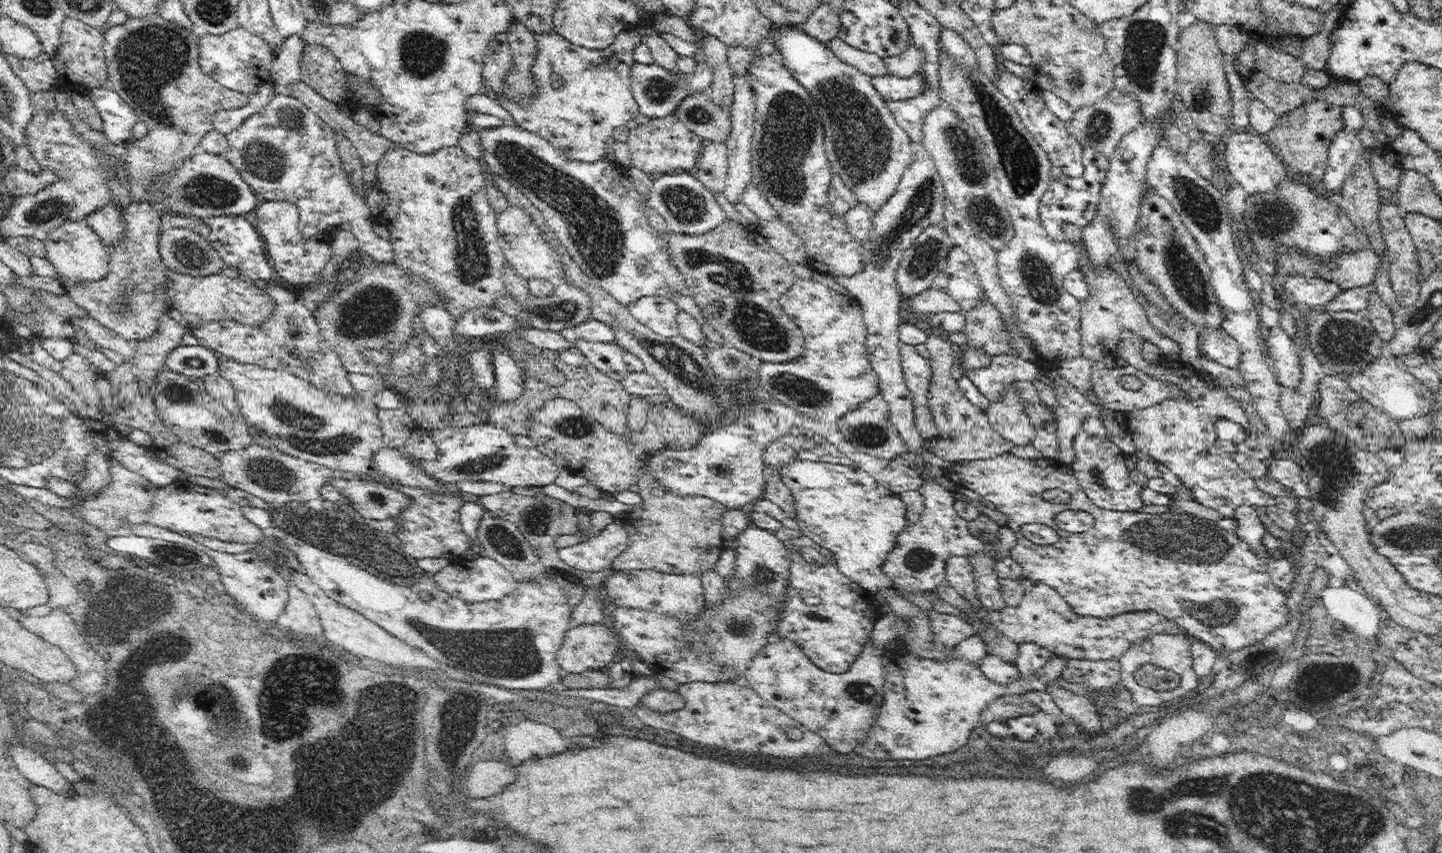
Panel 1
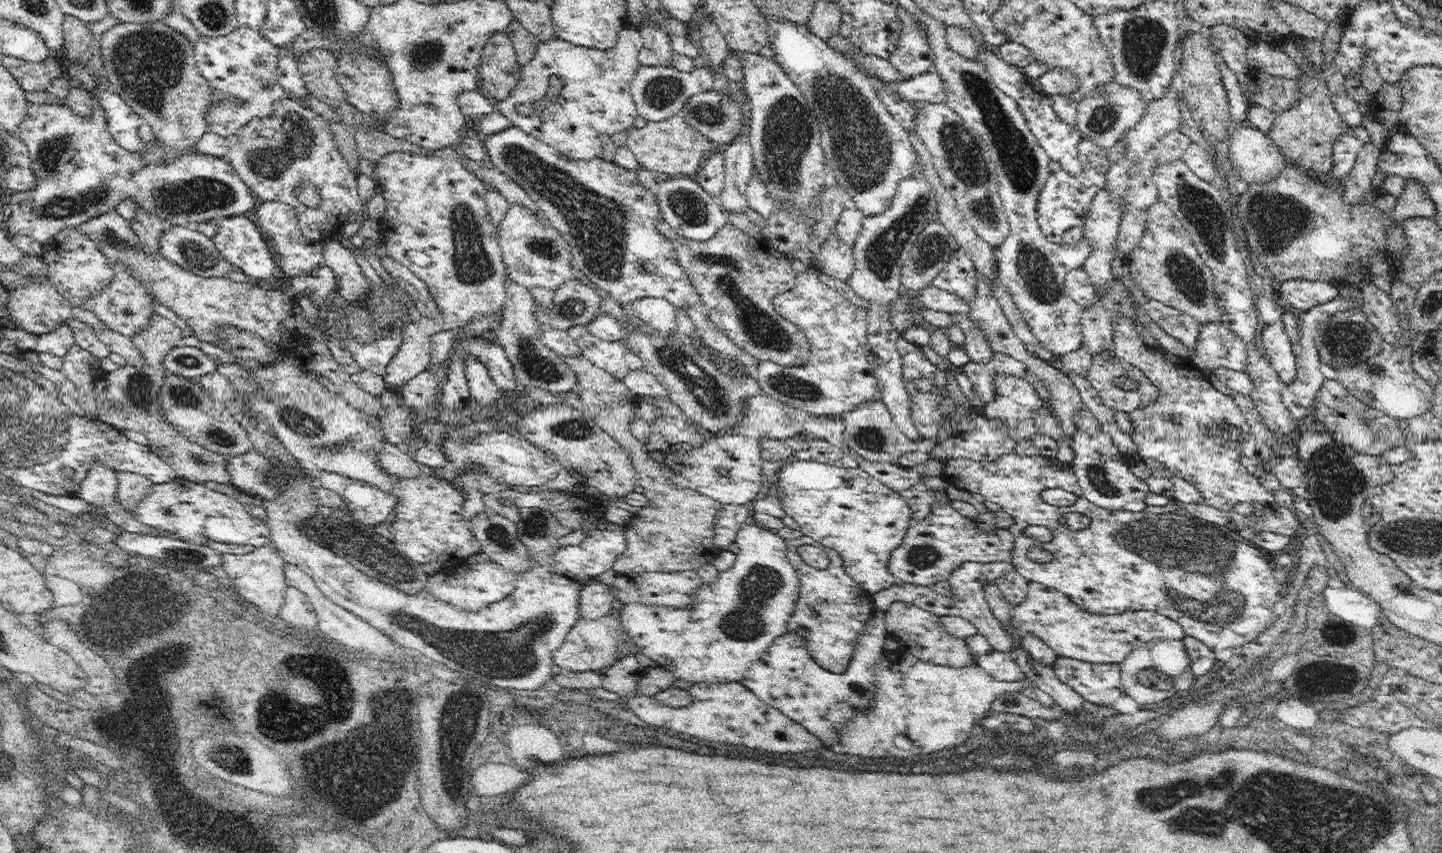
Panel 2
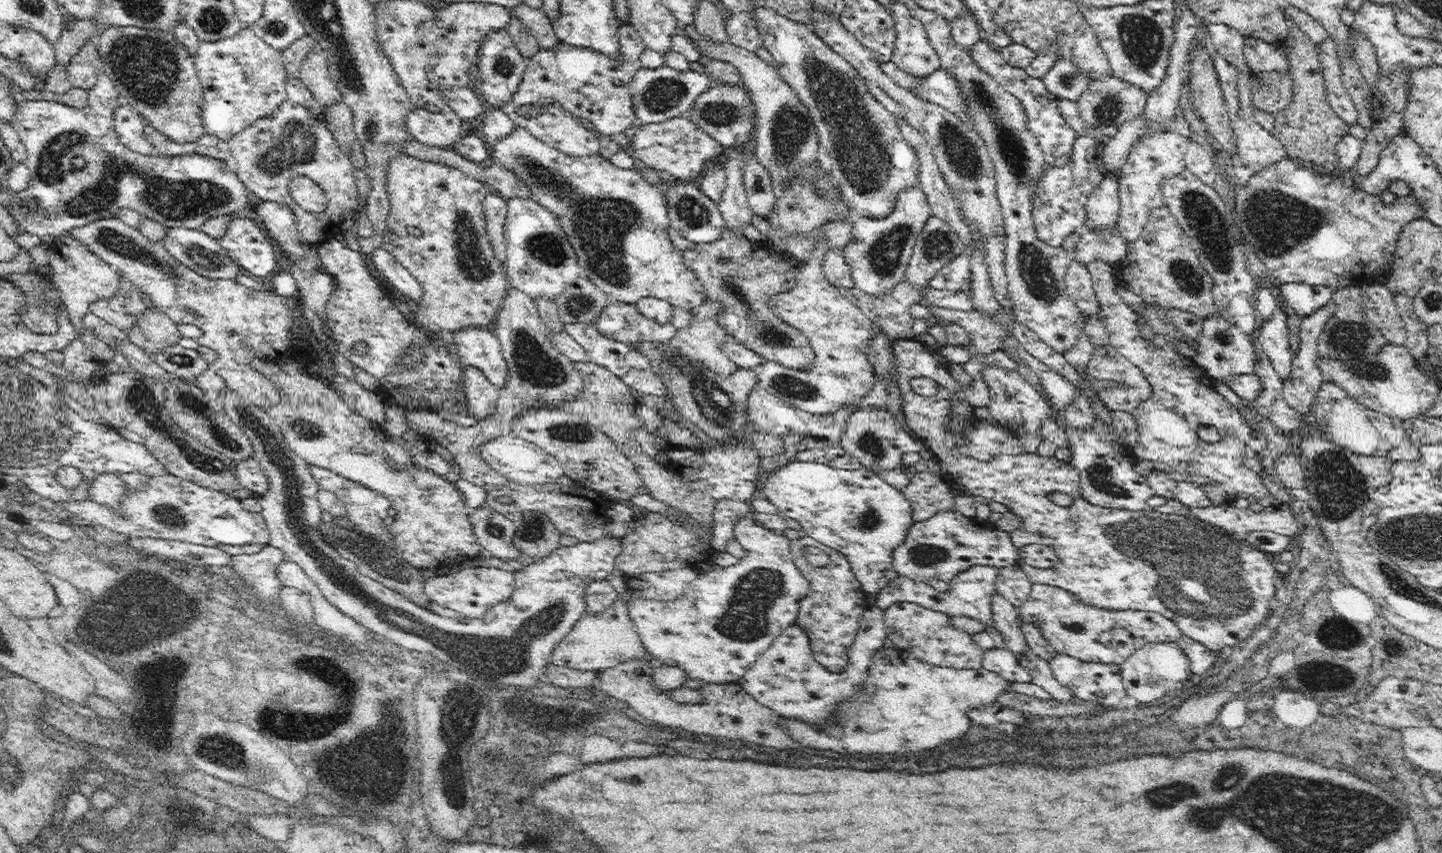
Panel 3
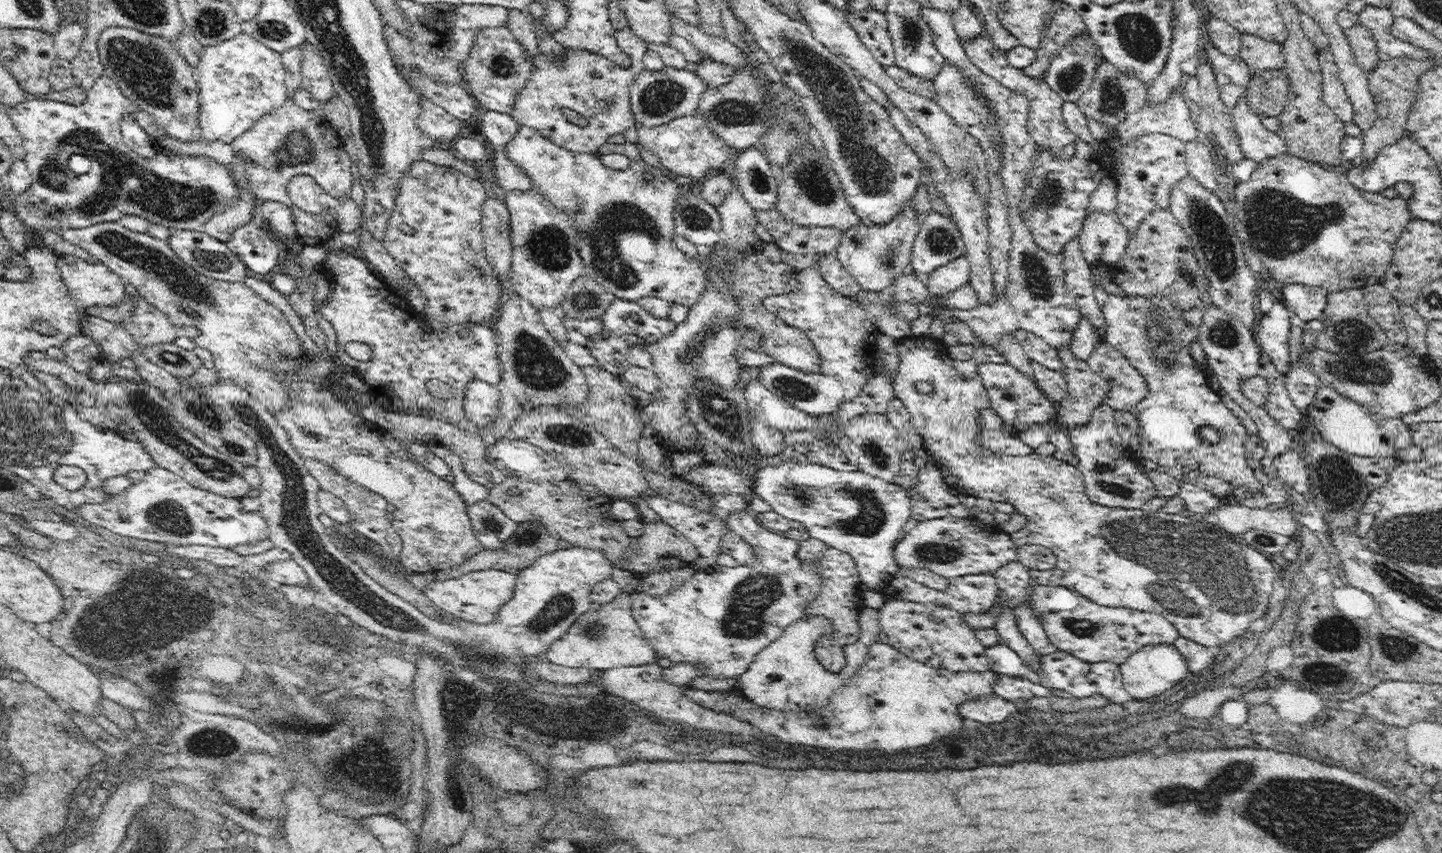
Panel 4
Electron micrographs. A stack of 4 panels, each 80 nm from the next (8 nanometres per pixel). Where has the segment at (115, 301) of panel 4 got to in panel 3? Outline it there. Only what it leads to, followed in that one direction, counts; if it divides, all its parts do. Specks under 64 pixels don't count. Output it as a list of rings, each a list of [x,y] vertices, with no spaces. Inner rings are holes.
[[[62,235],[62,243],[51,248],[50,265],[54,269],[55,284],[60,289],[61,298],[66,305],[69,317],[77,326],[79,335],[86,339],[86,343],[94,345],[94,352],[102,363],[110,362],[114,358],[114,353],[106,346],[98,345],[98,340],[94,335],[85,332],[83,328],[83,318],[89,312],[89,306],[101,300],[110,300],[115,297],[121,287],[121,277],[102,259],[90,253],[86,247],[78,241]]]

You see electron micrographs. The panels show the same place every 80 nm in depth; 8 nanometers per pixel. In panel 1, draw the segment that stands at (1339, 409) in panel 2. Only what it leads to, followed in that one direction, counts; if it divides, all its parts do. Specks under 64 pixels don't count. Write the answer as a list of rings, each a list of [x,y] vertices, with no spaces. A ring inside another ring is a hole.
[[[1325,375],[1320,381],[1319,392],[1320,402],[1318,402],[1317,418],[1324,419],[1328,422],[1330,429],[1344,434],[1344,437],[1350,439],[1360,450],[1377,452],[1384,448],[1400,448],[1403,443],[1403,435],[1398,421],[1386,416],[1384,412],[1356,395],[1344,383],[1342,376]]]

